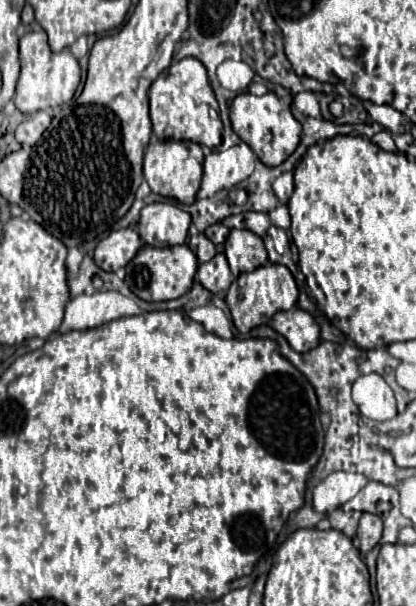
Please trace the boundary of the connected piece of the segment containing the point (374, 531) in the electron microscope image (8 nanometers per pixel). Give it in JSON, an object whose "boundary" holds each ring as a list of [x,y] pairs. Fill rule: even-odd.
{"boundary":[[[362,514],[356,536],[360,540],[360,552],[368,554],[382,538],[382,520],[376,514]]]}

